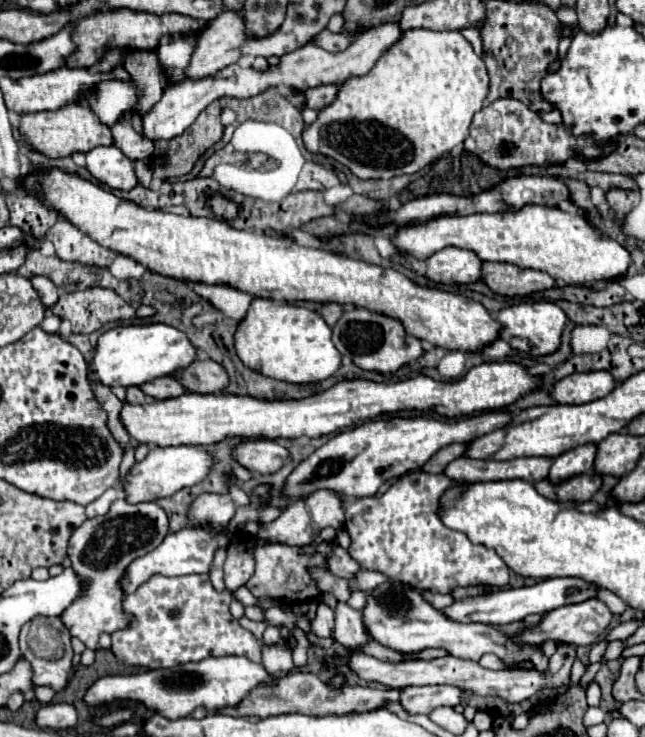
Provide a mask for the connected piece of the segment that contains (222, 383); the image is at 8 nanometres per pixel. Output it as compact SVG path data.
M210 358L198 360L198 364L186 368L186 372L178 376L178 380L182 380L182 384L186 384L190 392L198 392L198 394L218 394L230 382L226 370Z

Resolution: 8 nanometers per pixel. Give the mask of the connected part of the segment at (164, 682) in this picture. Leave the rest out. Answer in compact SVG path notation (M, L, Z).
M222 656L204 658L200 662L186 662L166 670L148 670L132 676L104 676L86 690L84 702L88 706L140 702L168 720L178 720L190 716L200 706L204 706L208 712L218 712L226 706L238 706L254 688L274 686L276 682L276 676L272 676L262 664L252 662L246 656Z

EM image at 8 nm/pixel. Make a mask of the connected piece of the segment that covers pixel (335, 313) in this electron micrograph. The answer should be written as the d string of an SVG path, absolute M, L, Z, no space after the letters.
M324 304L324 308L322 308L322 318L326 320L326 324L330 324L330 326L334 326L338 320L340 320L340 316L342 316L342 306L340 304Z

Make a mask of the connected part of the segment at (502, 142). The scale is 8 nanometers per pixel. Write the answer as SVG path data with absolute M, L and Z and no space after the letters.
M502 98L486 104L472 120L470 136L464 142L464 150L476 154L486 166L498 170L522 168L522 166L550 166L564 164L572 158L596 160L612 154L618 148L618 142L612 138L608 142L598 142L594 134L574 136L564 124L544 124L540 114L528 110L526 104L514 98Z

